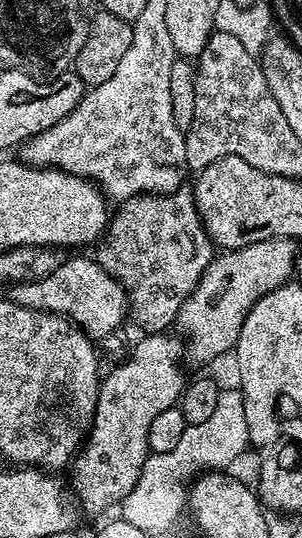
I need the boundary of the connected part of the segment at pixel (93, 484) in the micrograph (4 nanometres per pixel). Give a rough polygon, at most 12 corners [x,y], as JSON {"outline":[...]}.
{"outline":[[142,336],[104,374],[71,465],[89,513],[124,501],[159,411],[181,400],[183,345]]}

